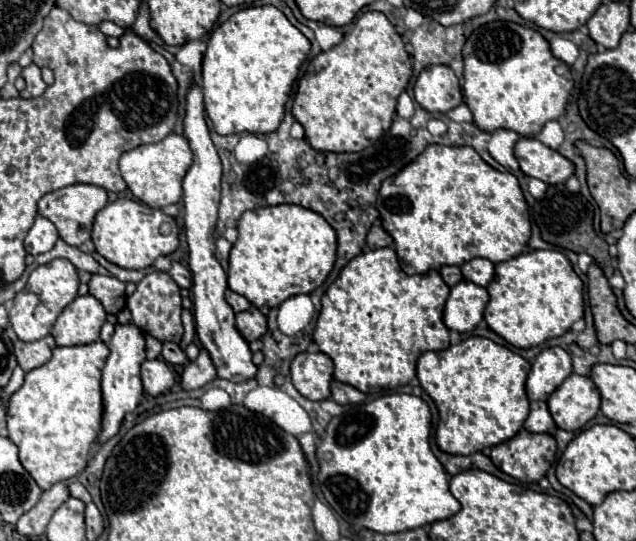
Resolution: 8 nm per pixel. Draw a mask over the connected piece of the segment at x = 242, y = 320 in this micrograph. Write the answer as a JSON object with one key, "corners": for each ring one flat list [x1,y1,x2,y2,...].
{"corners":[[251,306,251,310,245,310,243,314,237,314,235,324,237,324,239,334,247,342,259,340,267,332,267,318,255,306]]}

